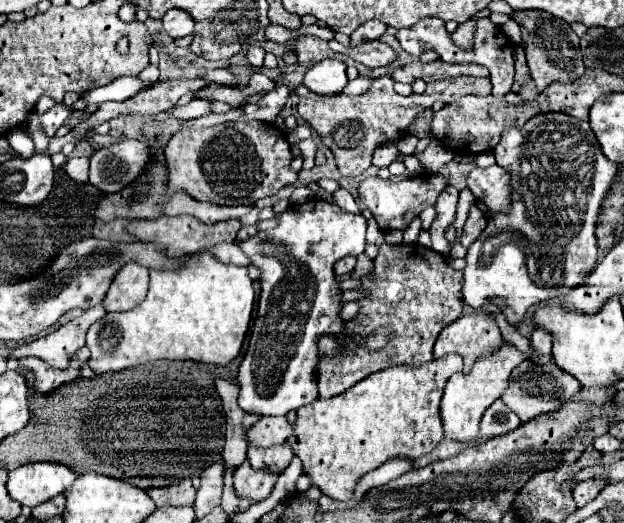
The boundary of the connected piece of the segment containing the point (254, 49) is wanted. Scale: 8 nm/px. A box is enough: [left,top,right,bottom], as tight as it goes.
[246,44,264,66]

